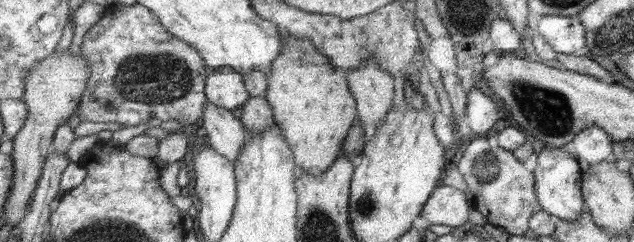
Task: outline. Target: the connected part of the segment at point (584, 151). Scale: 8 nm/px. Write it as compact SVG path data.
M593 125L583 131L563 148L578 160L585 160L590 166L609 161L616 162L614 139L600 126Z

